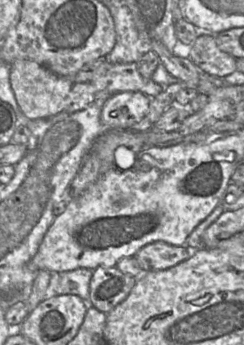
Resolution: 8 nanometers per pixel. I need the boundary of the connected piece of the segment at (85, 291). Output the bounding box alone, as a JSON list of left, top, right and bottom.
[45,268,92,303]

